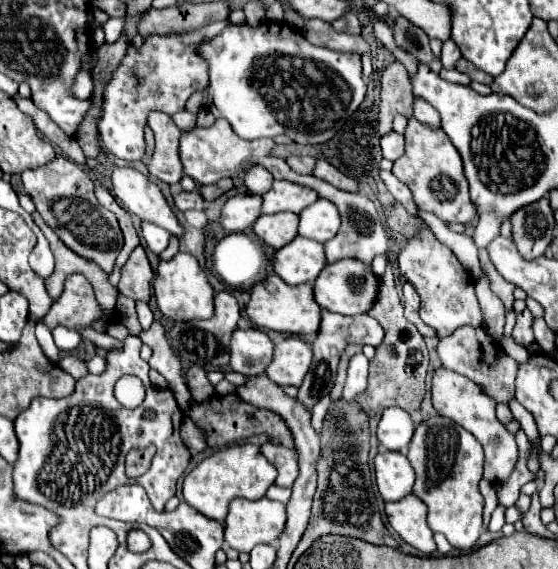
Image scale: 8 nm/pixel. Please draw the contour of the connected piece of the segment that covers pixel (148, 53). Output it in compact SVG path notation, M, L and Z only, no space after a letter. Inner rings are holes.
M227 21L209 23L197 31L185 35L151 35L145 39L141 49L129 47L123 63L113 73L113 79L105 87L103 101L103 117L99 121L101 141L115 157L125 161L137 161L145 157L145 139L143 129L147 125L147 111L157 109L169 115L183 111L189 95L197 89L205 89L209 81L209 67L203 57L199 57L197 49L201 43L211 41Z

